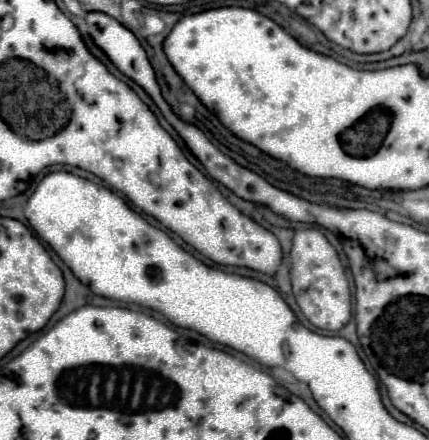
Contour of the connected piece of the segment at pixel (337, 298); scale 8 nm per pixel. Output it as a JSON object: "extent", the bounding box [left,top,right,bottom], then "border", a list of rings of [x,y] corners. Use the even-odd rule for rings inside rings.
{"extent":[290,229,352,331],"border":[[[300,229],[292,237],[290,261],[292,261],[292,269],[290,269],[292,293],[306,319],[314,327],[324,331],[342,329],[350,321],[352,305],[350,305],[348,279],[336,249],[328,243],[328,239],[318,229]]]}

